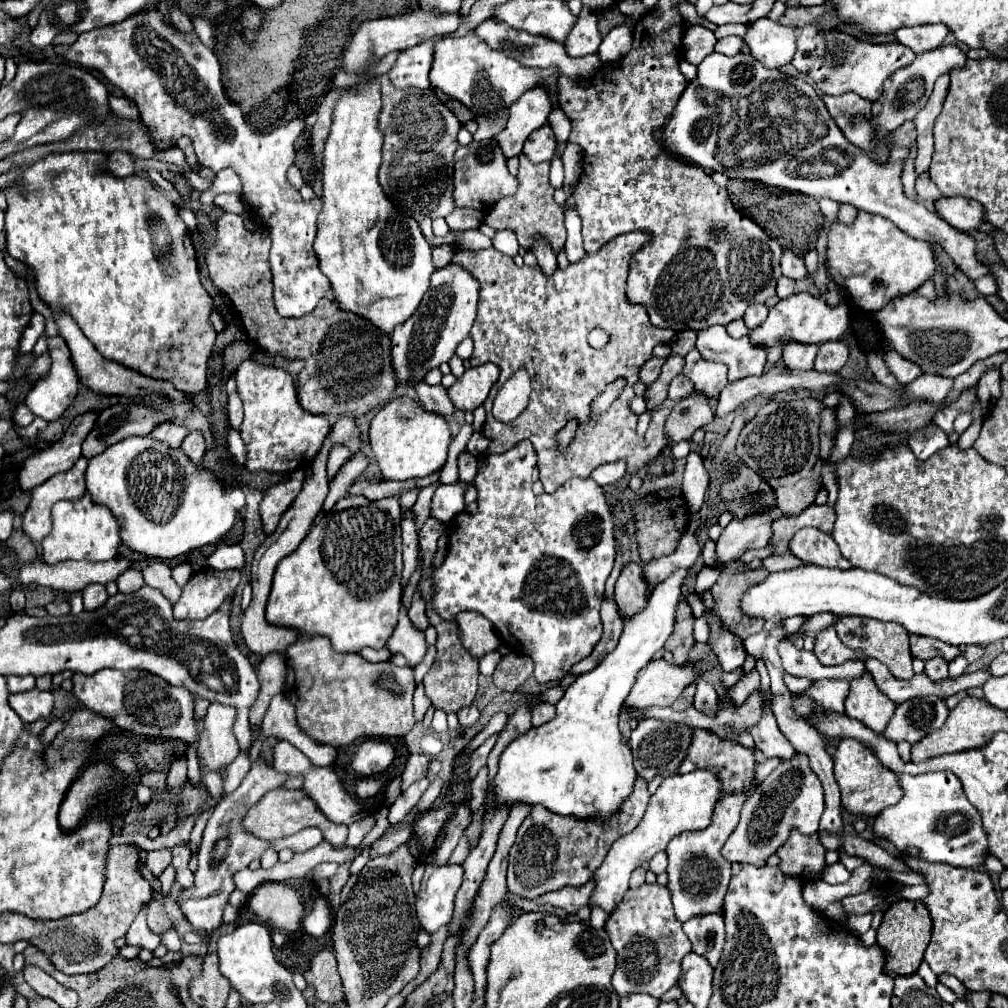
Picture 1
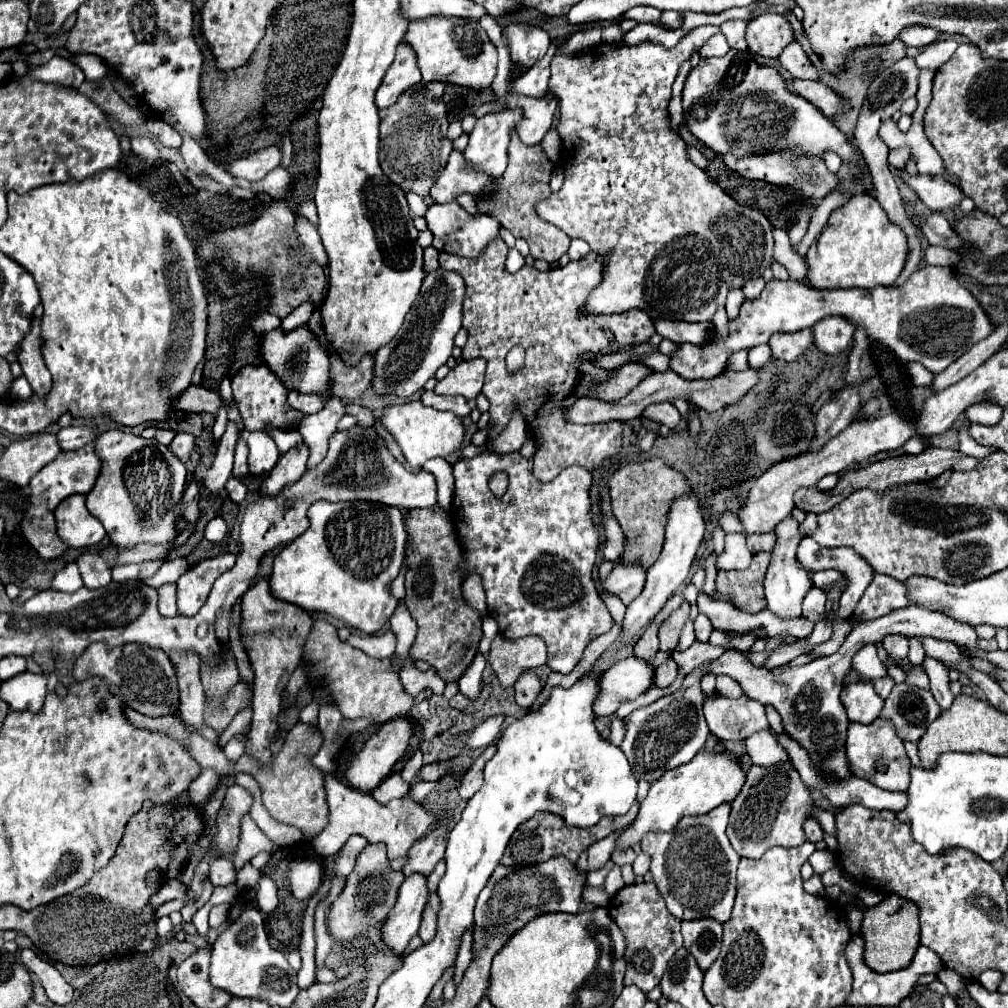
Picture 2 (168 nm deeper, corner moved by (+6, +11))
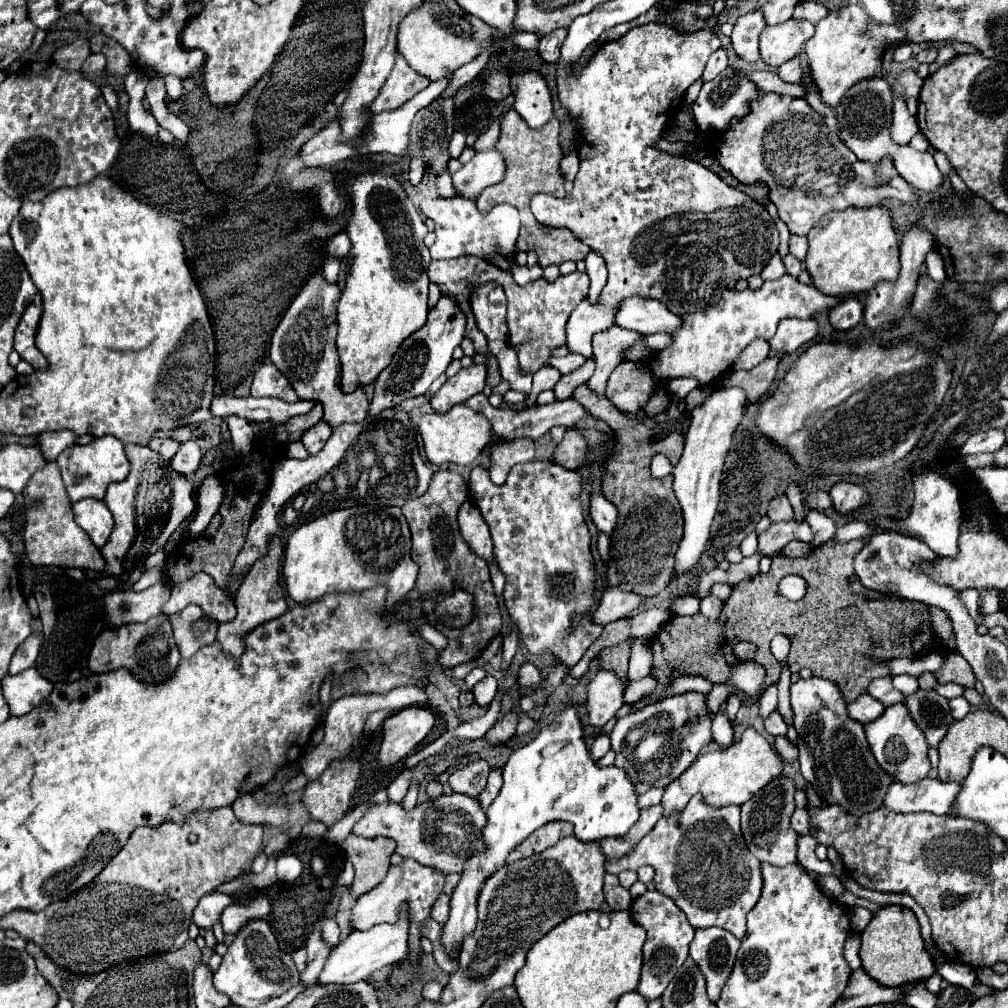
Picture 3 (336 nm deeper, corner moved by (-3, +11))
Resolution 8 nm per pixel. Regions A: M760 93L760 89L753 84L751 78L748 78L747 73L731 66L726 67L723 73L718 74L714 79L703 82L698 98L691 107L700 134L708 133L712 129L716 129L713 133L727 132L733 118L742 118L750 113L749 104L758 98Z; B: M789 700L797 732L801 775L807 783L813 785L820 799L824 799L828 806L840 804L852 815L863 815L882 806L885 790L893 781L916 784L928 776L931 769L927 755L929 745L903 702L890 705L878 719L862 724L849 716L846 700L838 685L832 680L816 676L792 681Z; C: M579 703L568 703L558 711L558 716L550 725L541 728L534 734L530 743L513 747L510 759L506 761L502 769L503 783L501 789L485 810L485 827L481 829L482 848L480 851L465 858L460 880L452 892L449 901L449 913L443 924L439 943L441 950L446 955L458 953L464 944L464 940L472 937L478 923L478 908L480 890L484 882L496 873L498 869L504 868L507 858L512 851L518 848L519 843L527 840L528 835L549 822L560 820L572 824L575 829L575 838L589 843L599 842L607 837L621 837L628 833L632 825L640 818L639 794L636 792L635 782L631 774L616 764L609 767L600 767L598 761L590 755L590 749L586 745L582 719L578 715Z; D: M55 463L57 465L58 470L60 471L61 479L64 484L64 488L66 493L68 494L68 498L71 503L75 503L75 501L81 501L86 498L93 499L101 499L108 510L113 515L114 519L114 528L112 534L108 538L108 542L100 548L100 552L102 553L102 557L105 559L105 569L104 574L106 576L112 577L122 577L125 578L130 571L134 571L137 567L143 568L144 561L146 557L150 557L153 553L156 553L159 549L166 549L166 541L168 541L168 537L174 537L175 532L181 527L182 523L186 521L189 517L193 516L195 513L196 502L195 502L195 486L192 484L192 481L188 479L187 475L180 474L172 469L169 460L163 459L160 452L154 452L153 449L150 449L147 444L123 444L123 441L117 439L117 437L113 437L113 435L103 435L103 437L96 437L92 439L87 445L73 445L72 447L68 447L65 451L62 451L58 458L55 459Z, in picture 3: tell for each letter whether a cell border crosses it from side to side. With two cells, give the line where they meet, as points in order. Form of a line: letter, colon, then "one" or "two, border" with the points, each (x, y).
A: one
B: two, border (863, 724), (863, 732), (871, 755), (875, 762), (893, 780)
C: one
D: two, border (124, 444), (123, 451), (128, 462), (128, 472), (122, 479), (110, 482), (101, 499)

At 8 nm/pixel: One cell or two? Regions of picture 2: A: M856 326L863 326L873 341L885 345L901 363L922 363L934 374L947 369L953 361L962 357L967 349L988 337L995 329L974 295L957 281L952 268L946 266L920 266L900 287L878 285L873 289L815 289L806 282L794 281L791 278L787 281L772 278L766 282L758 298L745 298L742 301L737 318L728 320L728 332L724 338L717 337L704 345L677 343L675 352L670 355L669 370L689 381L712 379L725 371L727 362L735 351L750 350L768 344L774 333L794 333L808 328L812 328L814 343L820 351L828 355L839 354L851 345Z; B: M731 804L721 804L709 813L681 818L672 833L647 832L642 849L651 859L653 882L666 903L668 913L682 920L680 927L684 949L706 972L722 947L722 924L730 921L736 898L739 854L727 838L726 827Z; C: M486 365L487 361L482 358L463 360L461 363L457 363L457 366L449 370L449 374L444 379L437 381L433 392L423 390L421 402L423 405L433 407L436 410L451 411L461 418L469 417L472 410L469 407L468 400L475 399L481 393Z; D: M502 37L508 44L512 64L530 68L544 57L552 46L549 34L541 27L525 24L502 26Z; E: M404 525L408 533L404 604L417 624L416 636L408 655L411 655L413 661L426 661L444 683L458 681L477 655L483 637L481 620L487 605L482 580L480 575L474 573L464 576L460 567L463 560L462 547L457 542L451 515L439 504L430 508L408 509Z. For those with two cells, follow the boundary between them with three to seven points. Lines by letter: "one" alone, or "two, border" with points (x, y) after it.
A: two, border (856, 325), (844, 316), (829, 315), (819, 320), (812, 328)
B: two, border (682, 921), (710, 917), (715, 918), (721, 924)
C: two, border (433, 392), (460, 395), (468, 399)
D: one
E: two, border (465, 577), (461, 583), (463, 599), (482, 616)

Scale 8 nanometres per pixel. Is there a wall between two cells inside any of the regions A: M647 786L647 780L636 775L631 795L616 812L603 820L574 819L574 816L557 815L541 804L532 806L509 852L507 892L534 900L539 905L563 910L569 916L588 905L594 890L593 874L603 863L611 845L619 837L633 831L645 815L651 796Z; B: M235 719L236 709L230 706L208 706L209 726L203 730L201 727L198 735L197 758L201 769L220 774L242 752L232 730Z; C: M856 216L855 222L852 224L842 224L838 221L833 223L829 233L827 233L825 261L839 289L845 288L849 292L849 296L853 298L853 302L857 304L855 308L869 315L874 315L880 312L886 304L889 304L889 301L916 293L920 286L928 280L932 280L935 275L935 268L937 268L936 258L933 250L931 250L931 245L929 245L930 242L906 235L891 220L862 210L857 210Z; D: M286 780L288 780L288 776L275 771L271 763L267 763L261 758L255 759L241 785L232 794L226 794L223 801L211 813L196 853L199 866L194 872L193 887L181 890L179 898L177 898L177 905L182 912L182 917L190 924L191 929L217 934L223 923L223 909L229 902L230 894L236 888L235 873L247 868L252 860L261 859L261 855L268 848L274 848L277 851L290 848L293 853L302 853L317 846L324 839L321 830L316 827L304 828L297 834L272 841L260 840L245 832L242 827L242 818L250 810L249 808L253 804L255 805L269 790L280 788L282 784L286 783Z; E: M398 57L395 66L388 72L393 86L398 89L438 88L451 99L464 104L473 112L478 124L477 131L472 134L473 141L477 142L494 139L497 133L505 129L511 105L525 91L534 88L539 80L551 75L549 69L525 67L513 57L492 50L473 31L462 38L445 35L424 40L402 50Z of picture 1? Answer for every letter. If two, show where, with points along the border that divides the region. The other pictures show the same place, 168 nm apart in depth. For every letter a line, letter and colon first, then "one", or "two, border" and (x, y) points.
A: two, border (591, 879), (578, 887), (561, 887), (556, 890), (546, 891), (533, 899)
B: one
C: one
D: one
E: two, border (440, 37), (433, 46), (431, 67), (428, 74), (430, 86)

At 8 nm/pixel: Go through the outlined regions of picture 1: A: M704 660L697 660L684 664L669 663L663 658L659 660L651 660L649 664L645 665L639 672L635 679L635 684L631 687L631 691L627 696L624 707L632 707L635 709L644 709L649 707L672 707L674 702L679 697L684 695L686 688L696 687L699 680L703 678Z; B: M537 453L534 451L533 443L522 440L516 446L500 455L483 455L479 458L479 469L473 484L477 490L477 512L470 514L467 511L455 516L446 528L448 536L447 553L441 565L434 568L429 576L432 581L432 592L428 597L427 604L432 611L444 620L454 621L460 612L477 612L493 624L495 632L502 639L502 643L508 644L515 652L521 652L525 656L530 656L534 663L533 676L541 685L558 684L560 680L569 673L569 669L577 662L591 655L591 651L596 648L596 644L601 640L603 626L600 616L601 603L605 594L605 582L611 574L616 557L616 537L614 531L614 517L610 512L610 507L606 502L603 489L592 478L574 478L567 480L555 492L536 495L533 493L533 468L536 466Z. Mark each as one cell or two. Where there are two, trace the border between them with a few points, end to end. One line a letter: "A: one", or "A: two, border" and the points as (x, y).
A: one
B: one

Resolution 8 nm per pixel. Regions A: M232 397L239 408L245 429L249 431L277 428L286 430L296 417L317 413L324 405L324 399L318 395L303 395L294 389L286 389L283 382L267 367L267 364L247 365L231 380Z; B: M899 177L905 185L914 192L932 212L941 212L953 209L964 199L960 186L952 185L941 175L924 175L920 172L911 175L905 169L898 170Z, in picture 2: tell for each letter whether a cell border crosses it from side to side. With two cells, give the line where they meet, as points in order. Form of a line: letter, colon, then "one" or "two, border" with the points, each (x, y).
A: two, border (289, 390), (285, 398), (286, 404), (300, 415)
B: one

